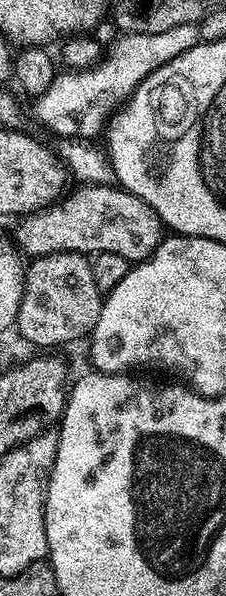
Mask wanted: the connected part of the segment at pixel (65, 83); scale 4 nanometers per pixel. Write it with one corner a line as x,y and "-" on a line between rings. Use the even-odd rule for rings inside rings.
186,24
173,30
165,30
161,34
123,34
118,37
115,49
108,51
94,68
82,70
63,70
56,75
54,82
47,90
40,93
35,104
35,116
51,132
59,136
69,136
55,146
56,153
68,173
81,184
114,183
114,172
106,153
87,138
75,136
80,132
83,136
91,136
95,127
104,119
103,111
112,113
136,86
153,74
161,66
165,66
173,58
185,54
190,48
199,45
199,25

